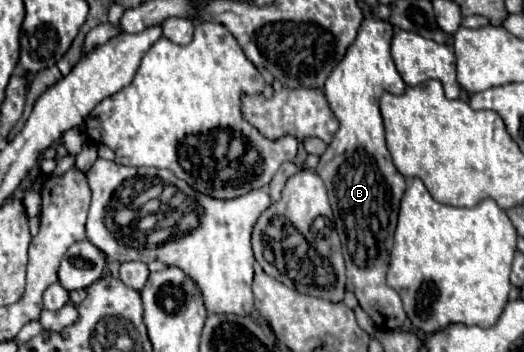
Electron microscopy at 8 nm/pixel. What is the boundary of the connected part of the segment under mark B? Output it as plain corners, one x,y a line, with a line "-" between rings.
366,18
354,44
328,76
324,96
338,118
340,128
326,152
320,156
320,164
316,168
328,188
334,226
342,240
348,284
362,310
382,330
396,330
406,322
406,312
398,292
386,284
398,204
406,190
406,178
396,170
386,148
380,114
380,96
384,92
402,94
406,90
406,84
390,56
392,30
390,22

